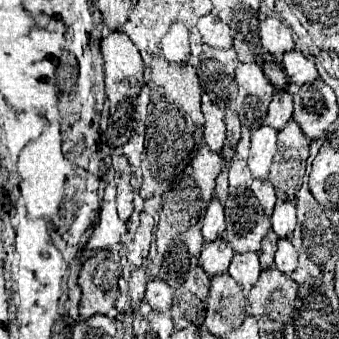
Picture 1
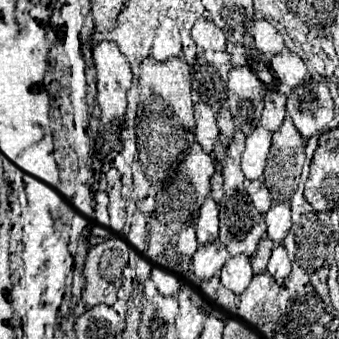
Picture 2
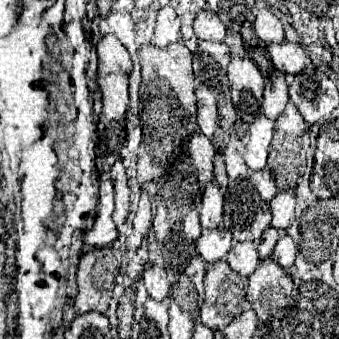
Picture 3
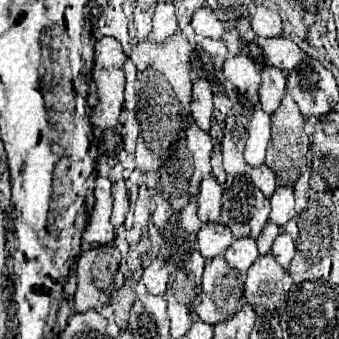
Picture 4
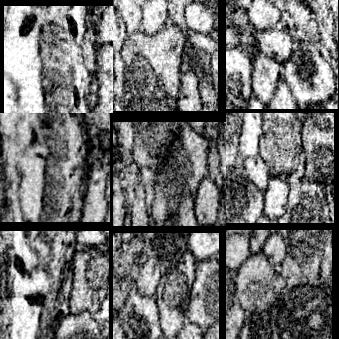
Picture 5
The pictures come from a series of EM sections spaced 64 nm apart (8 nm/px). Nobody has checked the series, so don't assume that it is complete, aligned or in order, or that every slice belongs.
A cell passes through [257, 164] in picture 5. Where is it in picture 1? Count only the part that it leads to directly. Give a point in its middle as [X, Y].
[264, 190]

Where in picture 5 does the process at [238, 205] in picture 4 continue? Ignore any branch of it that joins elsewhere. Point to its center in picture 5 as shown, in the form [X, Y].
[239, 203]

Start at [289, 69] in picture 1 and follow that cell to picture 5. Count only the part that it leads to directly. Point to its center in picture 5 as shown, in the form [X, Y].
[279, 46]

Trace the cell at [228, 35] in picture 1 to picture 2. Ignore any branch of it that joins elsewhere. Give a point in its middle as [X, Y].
[206, 34]

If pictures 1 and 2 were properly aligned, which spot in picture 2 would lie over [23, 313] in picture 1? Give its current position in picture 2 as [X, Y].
[29, 305]

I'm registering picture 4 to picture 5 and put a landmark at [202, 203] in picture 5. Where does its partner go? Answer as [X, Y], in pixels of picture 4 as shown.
[203, 195]

